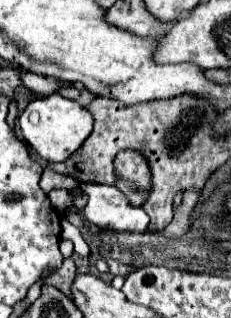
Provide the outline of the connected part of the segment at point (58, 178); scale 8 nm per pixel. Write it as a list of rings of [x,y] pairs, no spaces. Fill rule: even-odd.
[[[46,168],[44,174],[42,174],[42,180],[40,180],[40,186],[42,186],[42,190],[48,194],[48,192],[54,190],[54,188],[76,190],[76,188],[80,188],[80,182],[76,182],[76,180],[70,178],[70,176],[62,176],[62,174],[58,174],[58,172]]]

